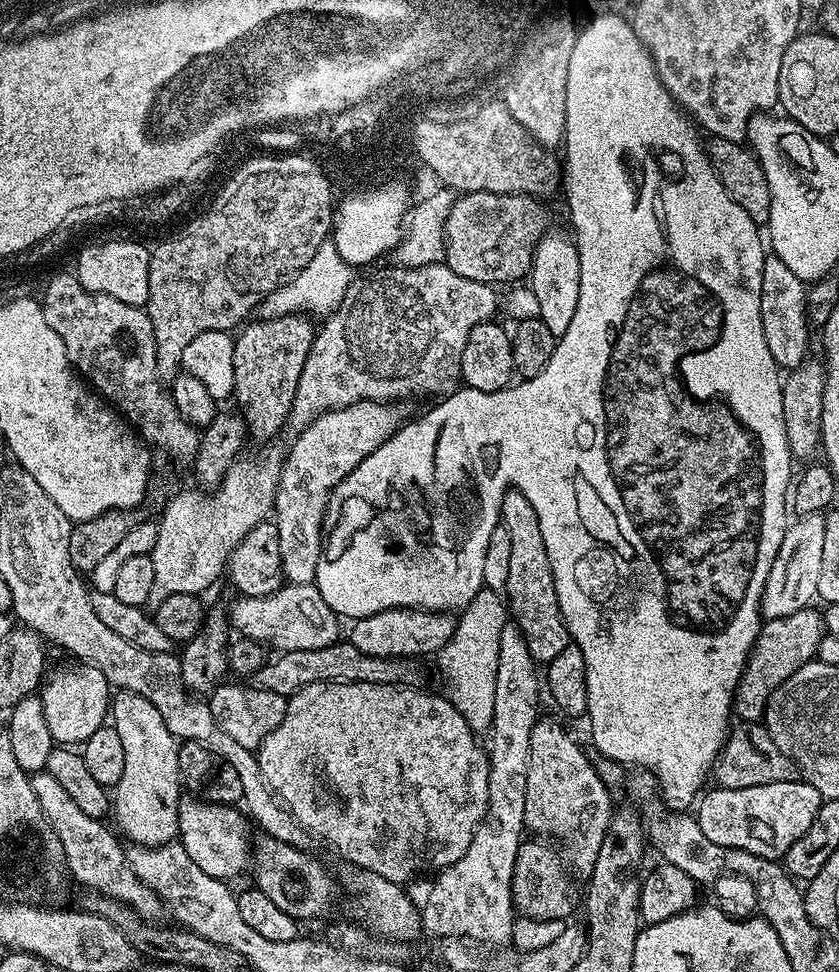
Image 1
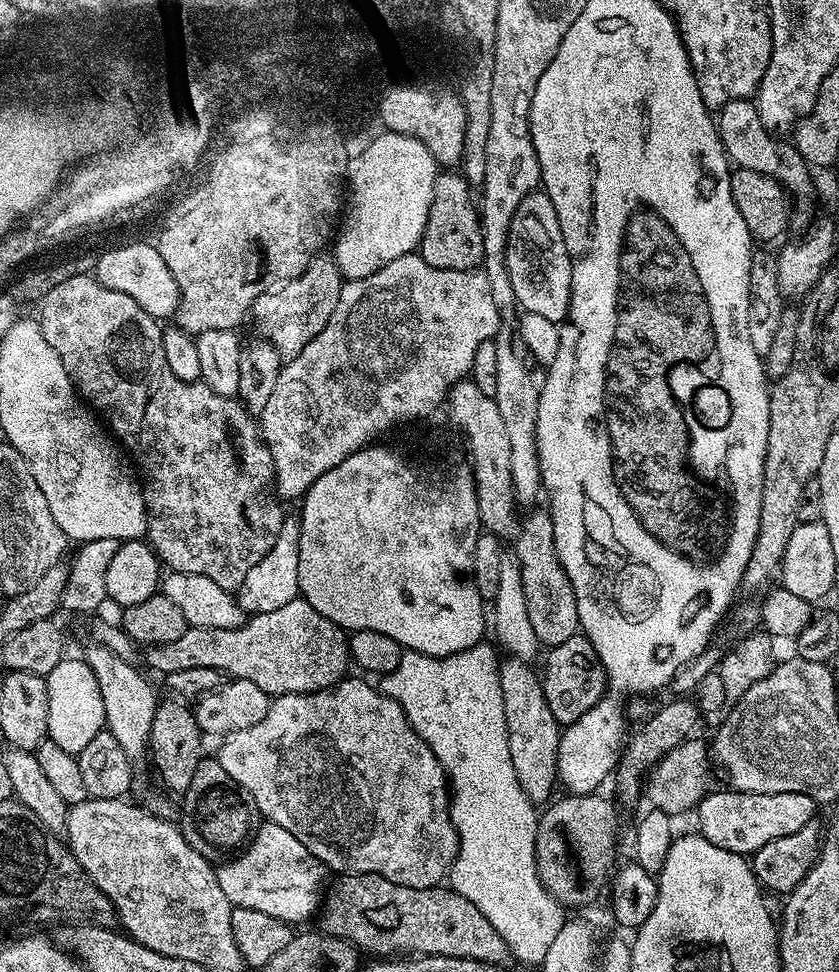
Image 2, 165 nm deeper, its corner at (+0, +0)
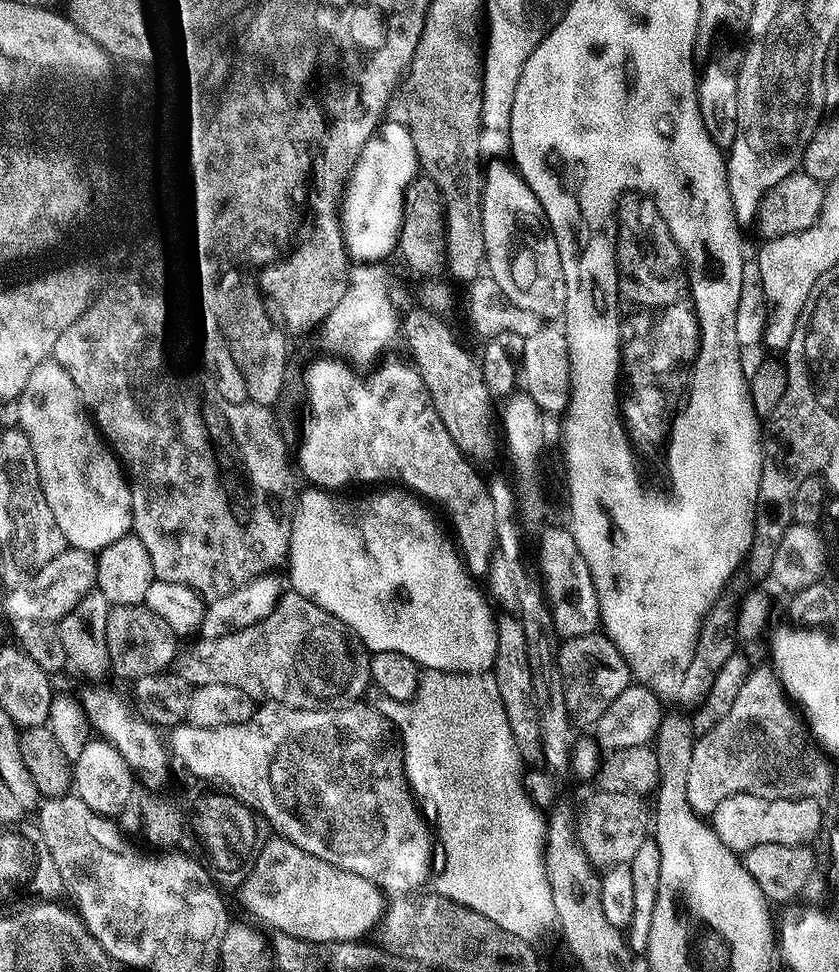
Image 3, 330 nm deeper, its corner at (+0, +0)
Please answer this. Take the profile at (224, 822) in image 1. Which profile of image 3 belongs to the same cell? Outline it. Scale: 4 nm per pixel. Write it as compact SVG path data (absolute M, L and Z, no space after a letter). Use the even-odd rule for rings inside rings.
M279 834L271 838L273 840L268 840L265 844L263 841L259 845L243 877L244 889L240 892L245 906L261 920L261 925L269 924L276 932L285 932L294 938L302 938L315 944L329 944L335 940L360 940L367 937L364 935L372 927L373 931L381 923L386 911L386 900L383 900L385 897L376 885L330 862L322 862L322 858L314 858L314 854L306 854L306 850L294 846L294 842L284 839Z

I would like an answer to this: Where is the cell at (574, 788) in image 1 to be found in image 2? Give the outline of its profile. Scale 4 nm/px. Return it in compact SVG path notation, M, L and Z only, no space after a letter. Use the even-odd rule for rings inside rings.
M509 655L501 659L500 681L502 682L502 702L506 710L506 730L508 731L508 741L510 742L510 758L514 762L514 774L518 774L518 782L522 790L534 802L548 802L553 799L552 791L558 788L558 752L560 746L560 734L562 726L550 714L550 706L546 706L546 694L541 677L532 669L533 665L527 660L520 660L516 656Z

